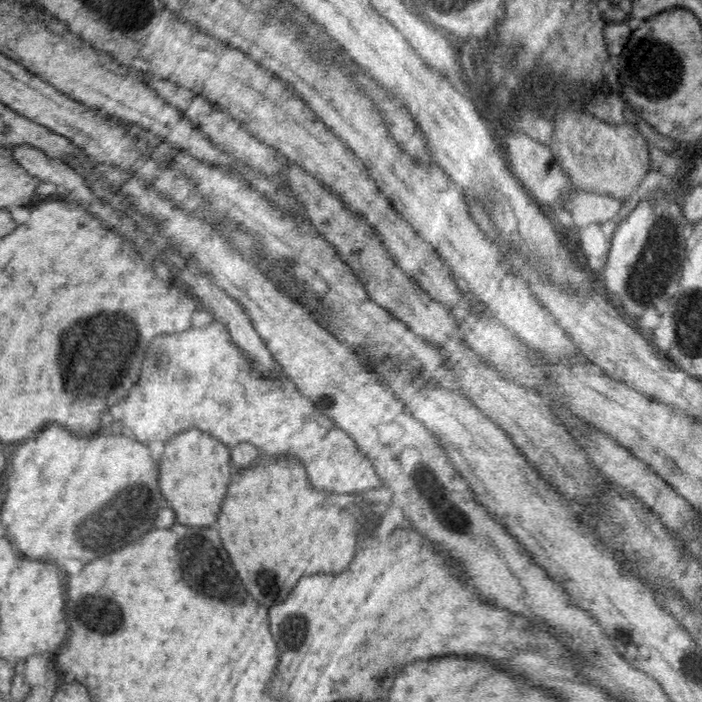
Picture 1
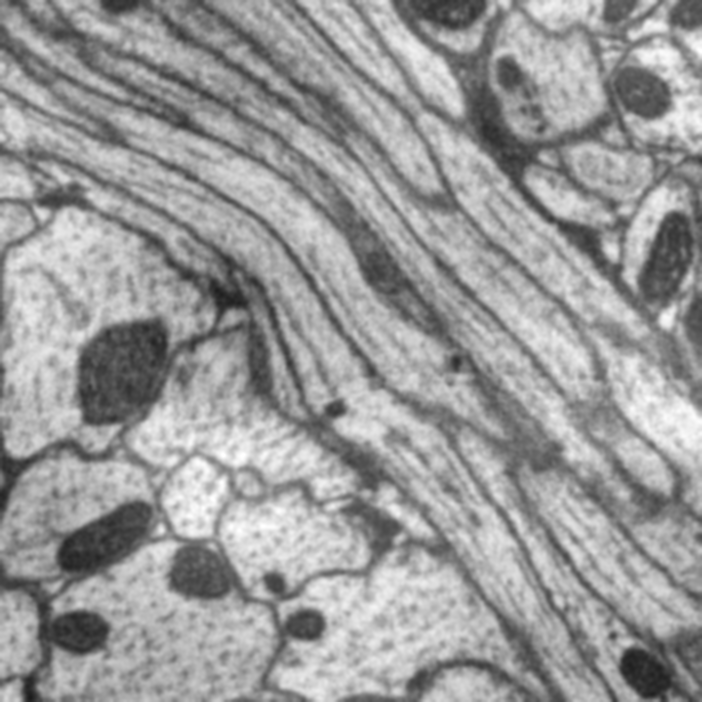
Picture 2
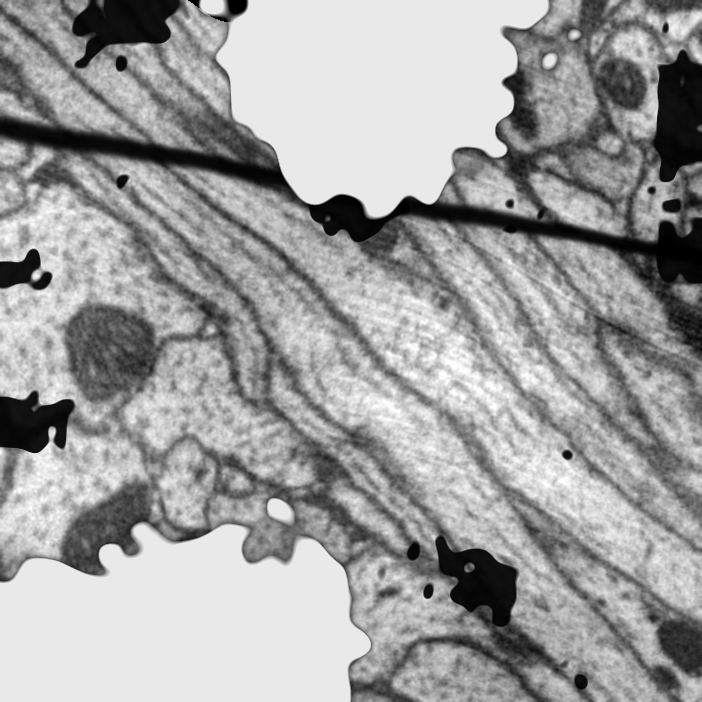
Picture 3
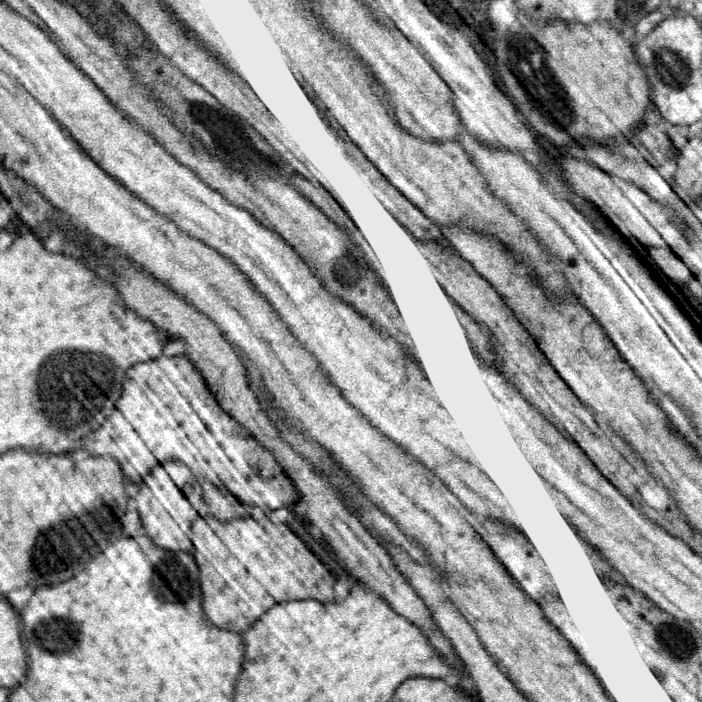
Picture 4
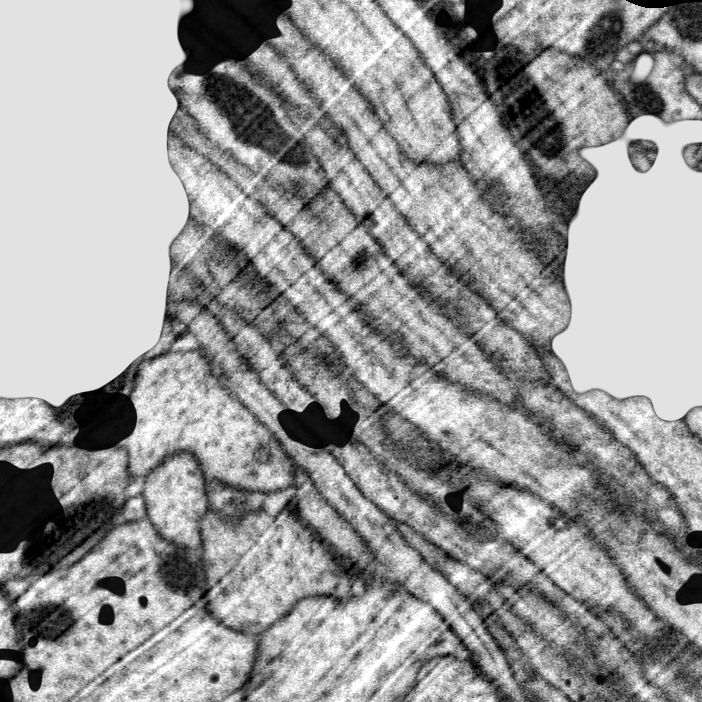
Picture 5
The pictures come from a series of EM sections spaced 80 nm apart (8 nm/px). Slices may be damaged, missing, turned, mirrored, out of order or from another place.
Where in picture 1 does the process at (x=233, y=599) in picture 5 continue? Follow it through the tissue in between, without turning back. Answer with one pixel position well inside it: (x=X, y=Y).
(x=276, y=528)

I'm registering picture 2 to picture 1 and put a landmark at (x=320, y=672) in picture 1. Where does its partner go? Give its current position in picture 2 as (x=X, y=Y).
(x=348, y=662)

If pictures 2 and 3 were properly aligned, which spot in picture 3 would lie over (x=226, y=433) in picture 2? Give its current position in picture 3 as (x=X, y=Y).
(x=218, y=412)

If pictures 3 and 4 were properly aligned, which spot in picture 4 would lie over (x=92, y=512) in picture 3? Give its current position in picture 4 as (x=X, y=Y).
(x=66, y=522)

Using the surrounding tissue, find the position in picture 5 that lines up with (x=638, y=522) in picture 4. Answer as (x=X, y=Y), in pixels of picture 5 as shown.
(x=645, y=528)

